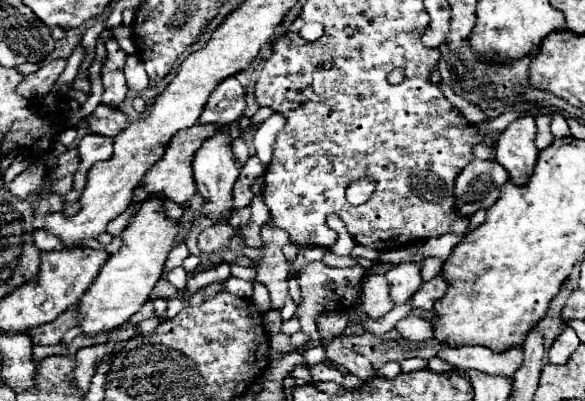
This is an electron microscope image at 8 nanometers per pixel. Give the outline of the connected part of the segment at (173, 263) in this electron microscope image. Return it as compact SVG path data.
M185 241L177 243L171 251L169 251L169 257L167 257L167 263L165 263L165 271L163 271L163 277L161 279L167 279L167 273L179 265L183 265L183 261L189 257L189 251L187 251L187 245Z

